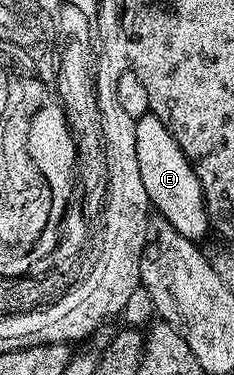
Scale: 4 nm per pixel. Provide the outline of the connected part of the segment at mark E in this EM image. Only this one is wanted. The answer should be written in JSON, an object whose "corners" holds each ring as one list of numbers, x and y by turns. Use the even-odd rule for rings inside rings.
{"corners":[[150,113,136,118,137,129,137,165,141,168,141,181,145,185,145,193,149,197,152,208,163,214,162,220,172,226,177,233,187,239,202,241,212,230,211,219,207,216,205,197,201,183,197,181,197,173,193,173,193,165,181,153,181,145,173,141,173,133,161,125,158,117]]}

